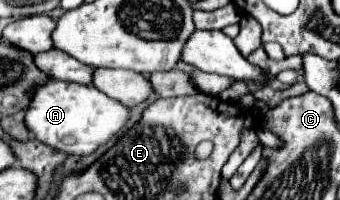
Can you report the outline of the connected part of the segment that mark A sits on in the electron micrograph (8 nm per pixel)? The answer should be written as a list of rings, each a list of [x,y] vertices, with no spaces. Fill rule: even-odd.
[[[50,79],[46,85],[42,85],[34,93],[32,105],[26,109],[26,127],[36,135],[38,141],[60,153],[78,157],[92,155],[98,147],[116,137],[128,119],[130,107],[104,95],[94,85],[66,83],[56,79]]]

